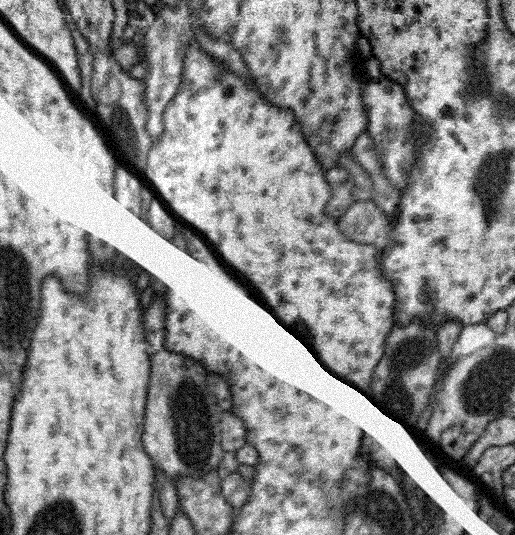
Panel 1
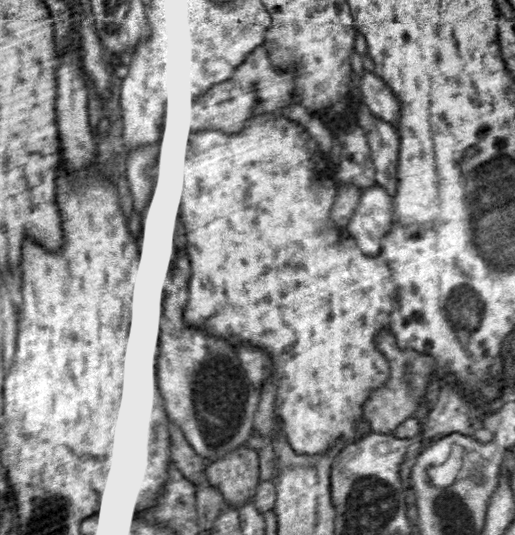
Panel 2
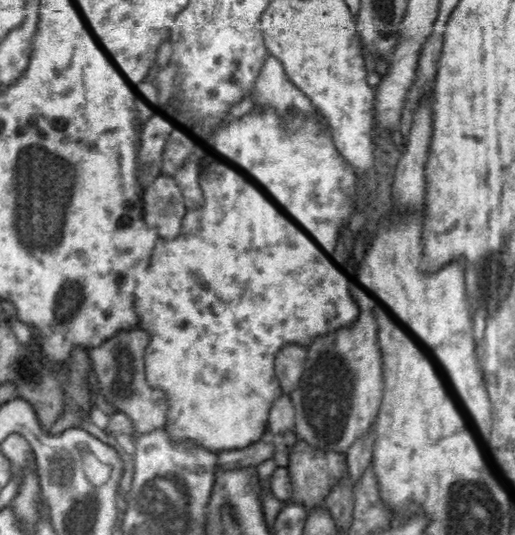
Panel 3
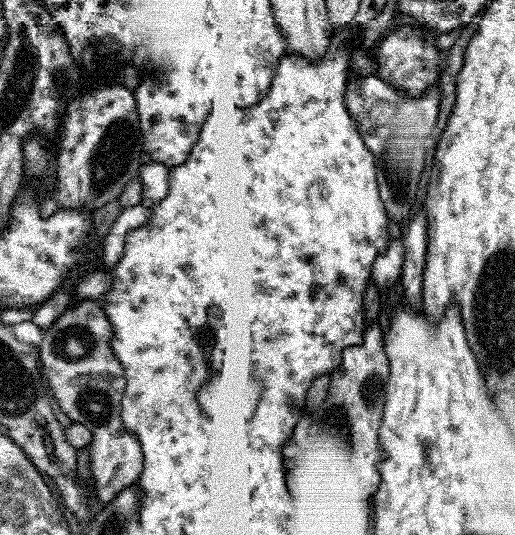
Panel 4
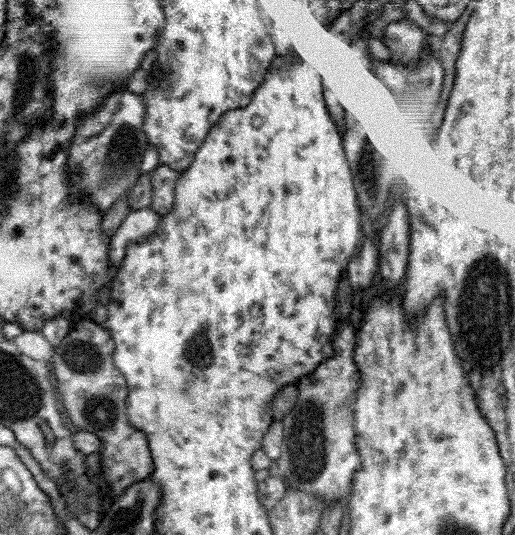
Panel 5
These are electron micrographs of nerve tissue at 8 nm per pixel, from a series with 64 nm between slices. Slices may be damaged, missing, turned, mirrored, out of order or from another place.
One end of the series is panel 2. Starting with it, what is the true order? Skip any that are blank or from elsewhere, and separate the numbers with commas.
2, 3, 1, 5, 4

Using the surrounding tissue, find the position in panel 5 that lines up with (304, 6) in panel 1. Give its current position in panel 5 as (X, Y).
(215, 22)

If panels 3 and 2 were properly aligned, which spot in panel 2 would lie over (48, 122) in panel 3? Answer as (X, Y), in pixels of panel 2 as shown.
(492, 133)

